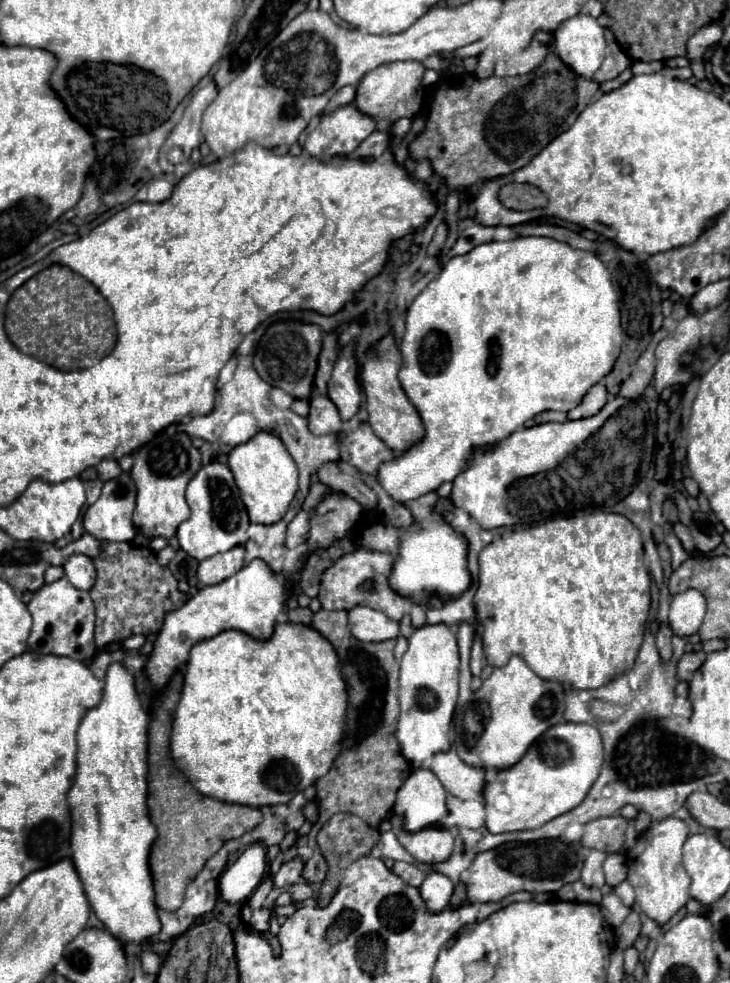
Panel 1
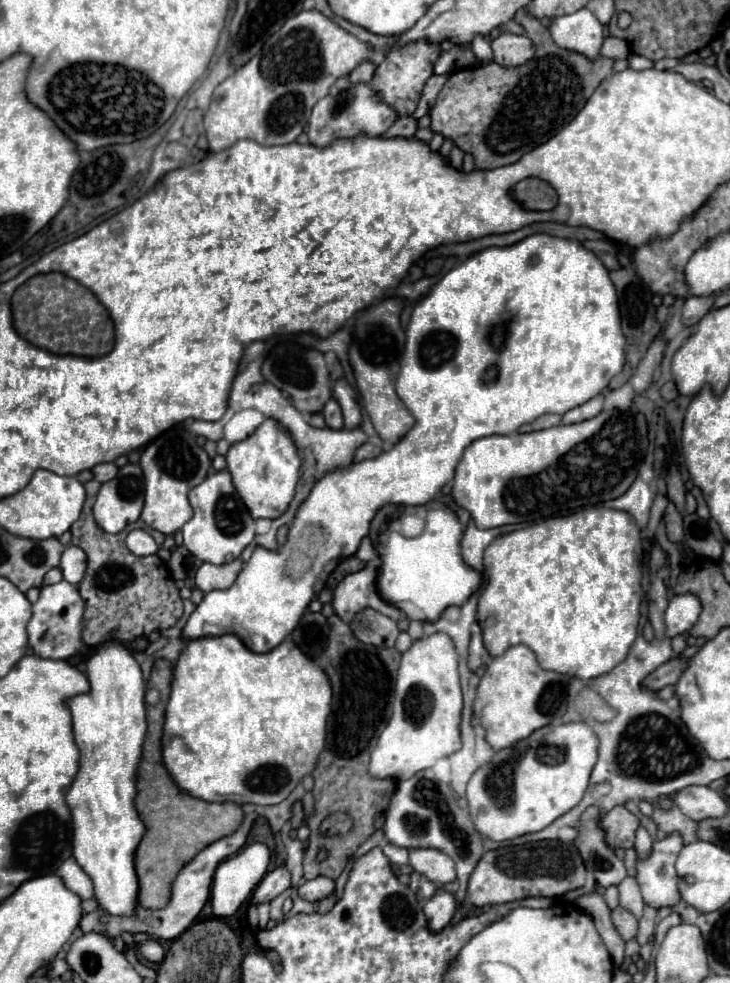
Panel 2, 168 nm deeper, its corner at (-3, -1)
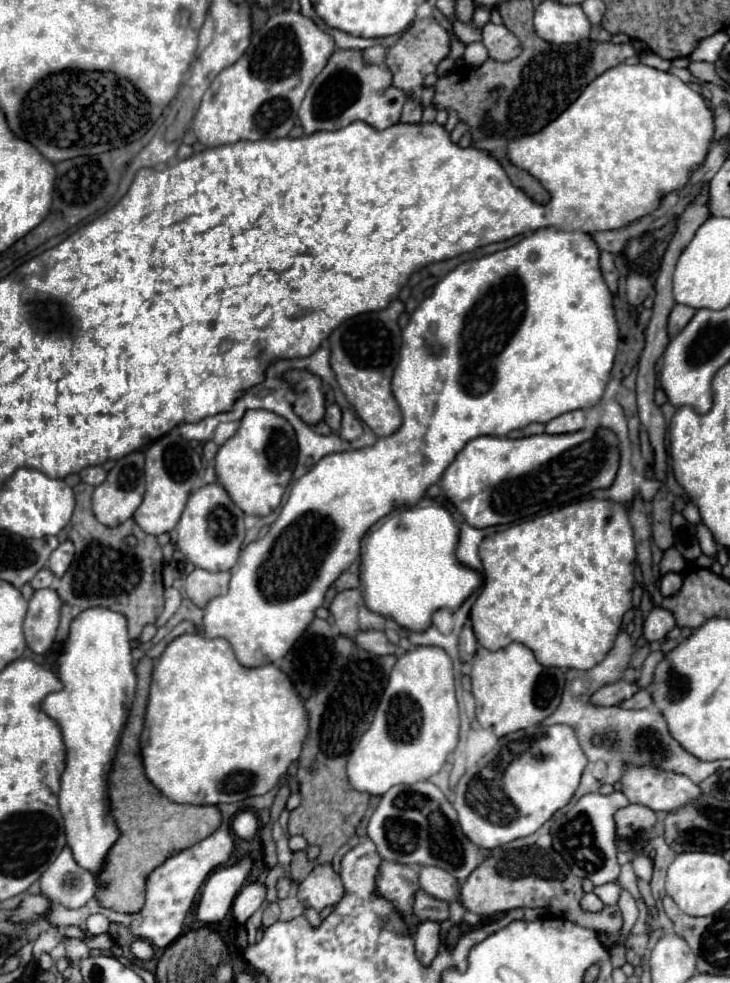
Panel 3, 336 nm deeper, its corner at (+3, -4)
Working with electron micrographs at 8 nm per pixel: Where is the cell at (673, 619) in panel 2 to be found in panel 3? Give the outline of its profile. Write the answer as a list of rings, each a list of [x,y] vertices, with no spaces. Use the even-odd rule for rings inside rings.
[[[653,607],[643,621],[643,637],[647,641],[661,641],[673,627],[675,627],[675,617],[663,607]]]

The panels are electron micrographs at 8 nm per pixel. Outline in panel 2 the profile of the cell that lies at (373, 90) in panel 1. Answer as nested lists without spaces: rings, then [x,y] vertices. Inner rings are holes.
[[[415,42],[411,46],[403,46],[403,48],[393,48],[387,52],[385,60],[377,66],[373,80],[371,80],[371,88],[381,96],[381,100],[391,106],[399,116],[407,116],[415,112],[415,100],[417,94],[421,94],[425,82],[429,80],[429,76],[433,74],[433,62],[439,58],[441,50],[439,44],[429,44],[429,42]]]

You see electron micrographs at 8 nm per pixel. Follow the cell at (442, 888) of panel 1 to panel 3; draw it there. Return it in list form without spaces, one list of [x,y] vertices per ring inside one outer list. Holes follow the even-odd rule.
[[[433,921],[419,923],[419,929],[413,939],[415,939],[415,953],[419,963],[429,967],[439,951],[439,925]]]

